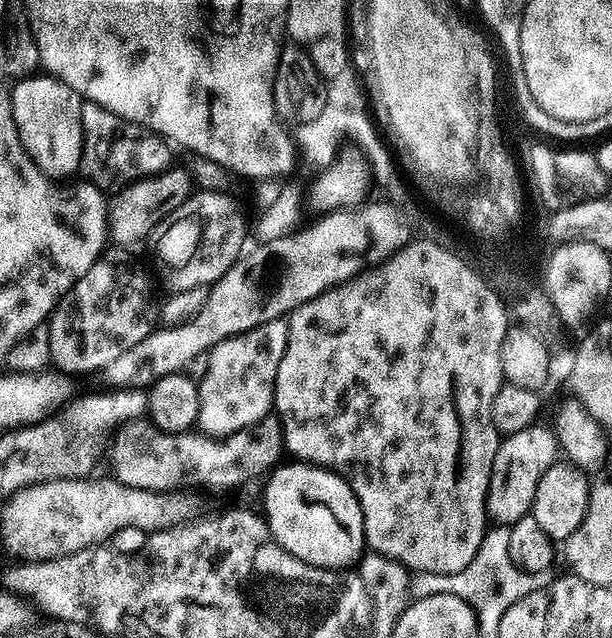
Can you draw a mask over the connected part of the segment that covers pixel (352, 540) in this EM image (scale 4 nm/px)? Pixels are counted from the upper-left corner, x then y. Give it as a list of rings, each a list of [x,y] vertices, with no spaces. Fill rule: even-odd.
[[[282,462],[265,477],[264,519],[281,548],[317,568],[346,570],[364,554],[366,535],[356,494],[334,472],[305,462]]]

